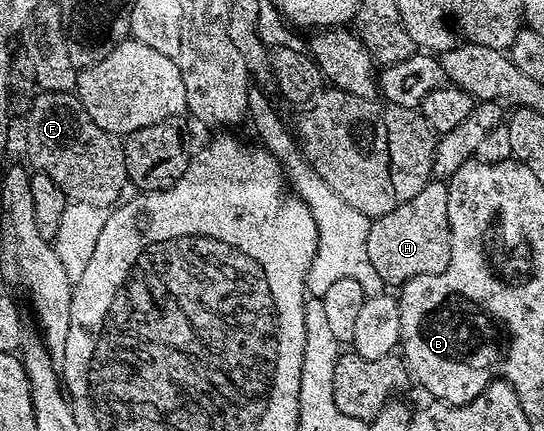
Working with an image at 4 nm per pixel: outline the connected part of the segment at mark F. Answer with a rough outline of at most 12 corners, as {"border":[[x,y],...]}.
{"border":[[72,92],[25,117],[28,164],[98,211],[129,179],[122,138]]}

